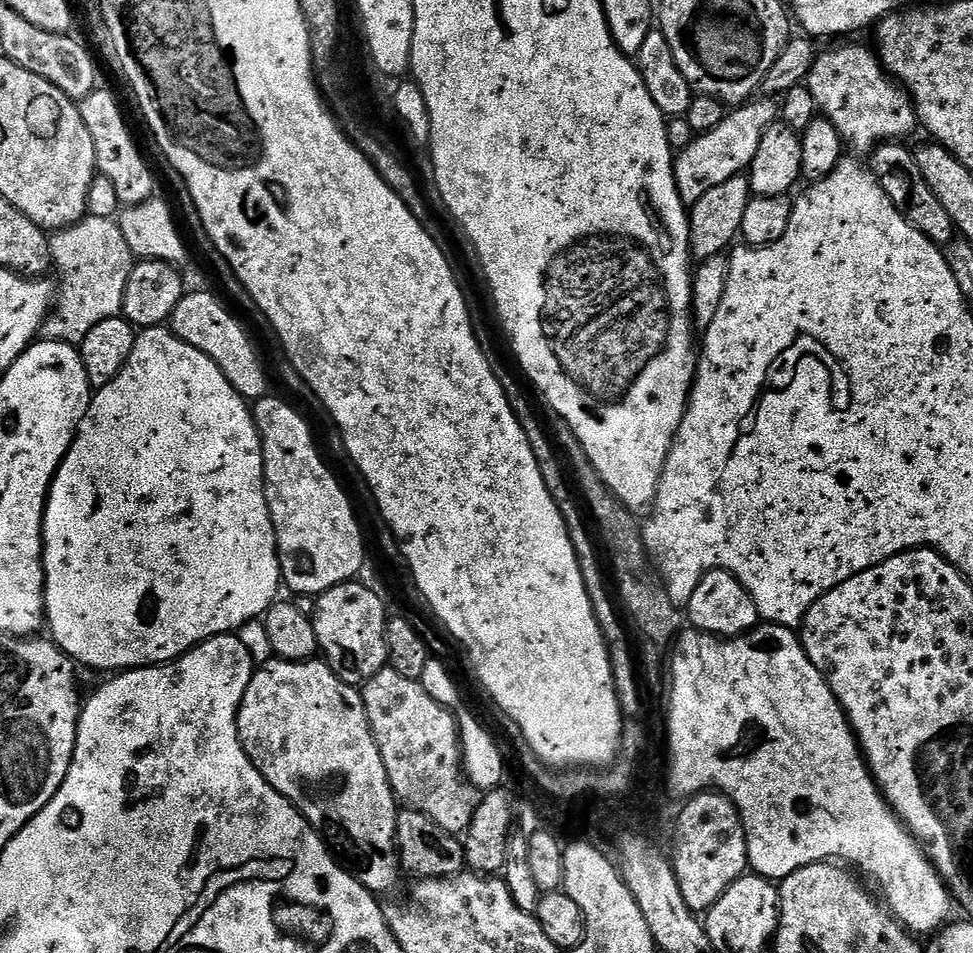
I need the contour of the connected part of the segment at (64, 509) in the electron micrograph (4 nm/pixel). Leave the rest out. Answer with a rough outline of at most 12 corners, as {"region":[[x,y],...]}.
{"region":[[143,329],[44,506],[77,665],[282,588],[249,401]]}

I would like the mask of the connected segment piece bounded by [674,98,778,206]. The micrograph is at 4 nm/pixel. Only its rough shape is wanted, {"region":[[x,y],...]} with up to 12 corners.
{"region":[[775,99],[731,109],[674,160],[691,206],[747,173],[777,123]]}

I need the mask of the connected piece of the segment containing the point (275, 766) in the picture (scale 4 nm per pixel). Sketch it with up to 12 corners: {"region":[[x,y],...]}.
{"region":[[273,658],[236,709],[250,762],[367,892],[402,877],[361,689]]}

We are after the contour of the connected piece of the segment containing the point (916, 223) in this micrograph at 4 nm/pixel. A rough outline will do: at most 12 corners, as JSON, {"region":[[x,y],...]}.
{"region":[[877,144],[870,171],[898,214],[937,246],[957,235],[915,151]]}

